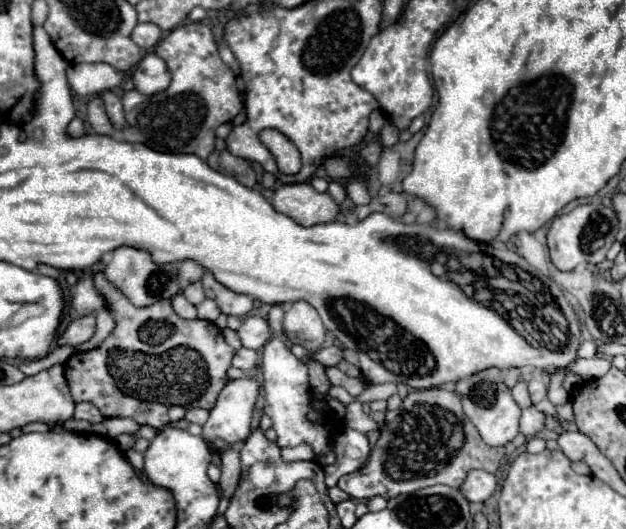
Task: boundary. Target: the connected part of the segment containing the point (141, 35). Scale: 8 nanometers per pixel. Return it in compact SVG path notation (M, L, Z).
M141 22L135 26L135 30L131 32L131 40L141 46L141 48L153 48L159 40L161 40L163 32L157 24L151 24L151 22Z

